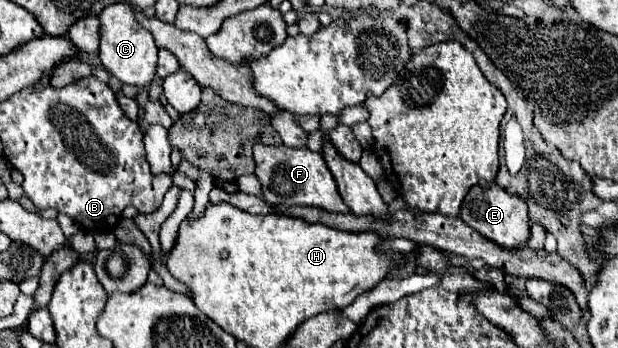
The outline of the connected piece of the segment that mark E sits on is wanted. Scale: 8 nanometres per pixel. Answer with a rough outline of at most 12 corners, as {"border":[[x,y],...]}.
{"border":[[498,184],[474,186],[460,218],[506,250],[530,238],[528,206]]}

